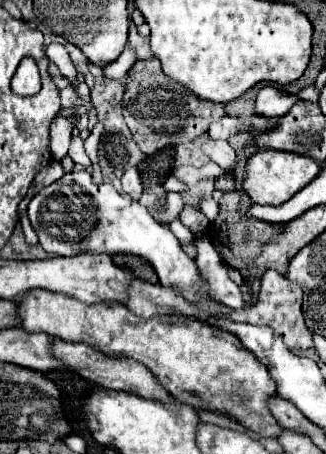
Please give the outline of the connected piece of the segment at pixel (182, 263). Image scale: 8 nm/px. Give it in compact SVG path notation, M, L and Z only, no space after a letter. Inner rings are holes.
M71 172L53 184L41 188L29 202L29 220L45 252L55 256L73 256L81 252L137 254L157 272L159 282L183 294L193 282L201 282L197 264L181 250L173 232L155 222L139 202L121 196L111 184L93 184L89 172Z

